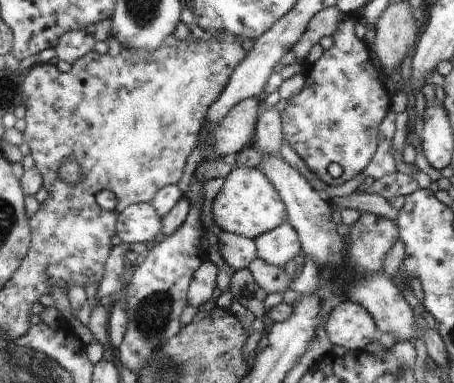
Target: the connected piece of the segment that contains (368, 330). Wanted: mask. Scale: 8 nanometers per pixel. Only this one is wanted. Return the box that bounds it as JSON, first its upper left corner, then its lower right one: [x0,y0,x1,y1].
[324,299,376,351]

